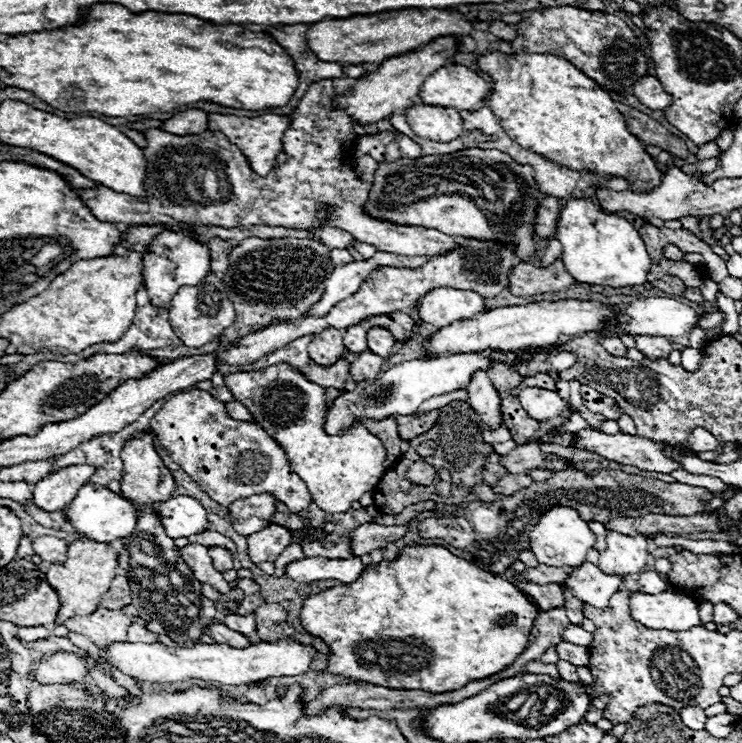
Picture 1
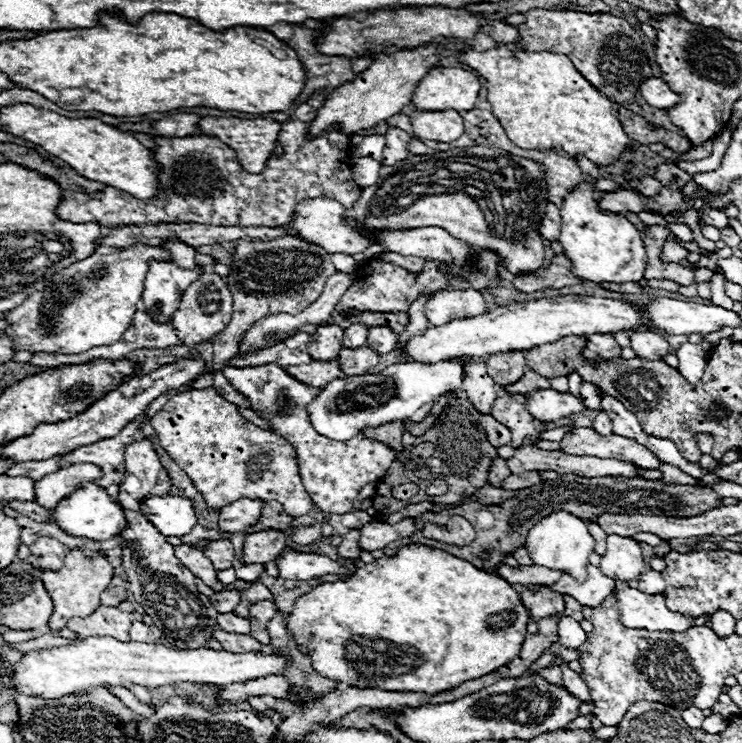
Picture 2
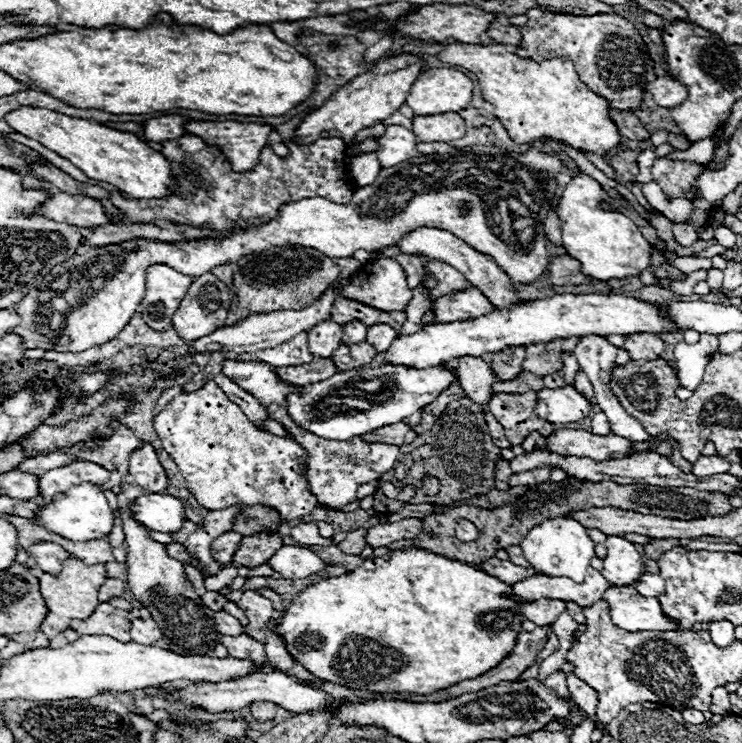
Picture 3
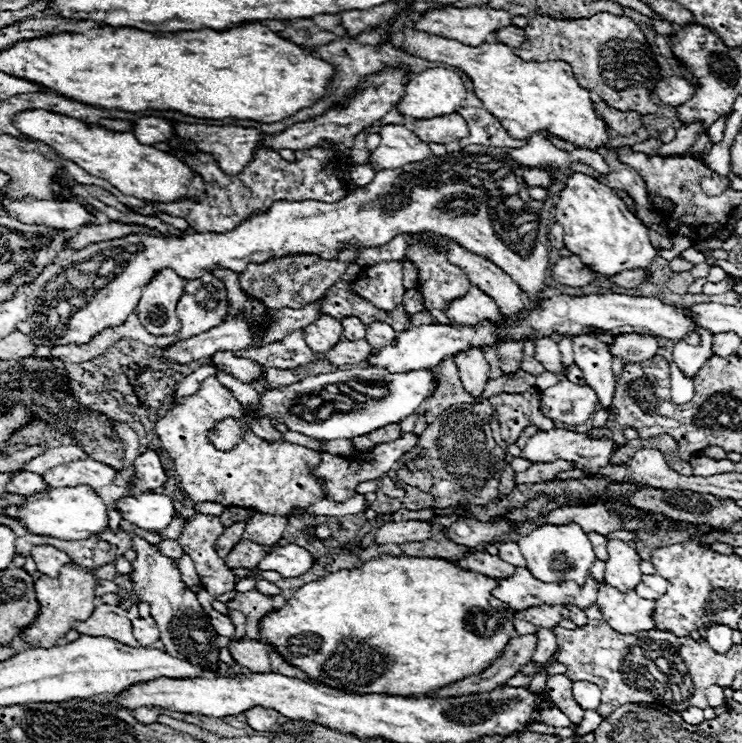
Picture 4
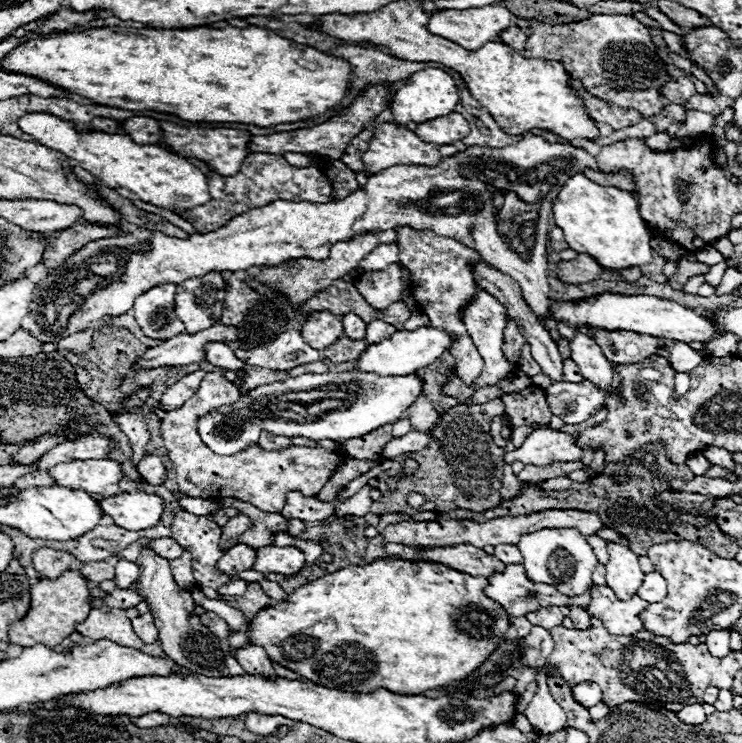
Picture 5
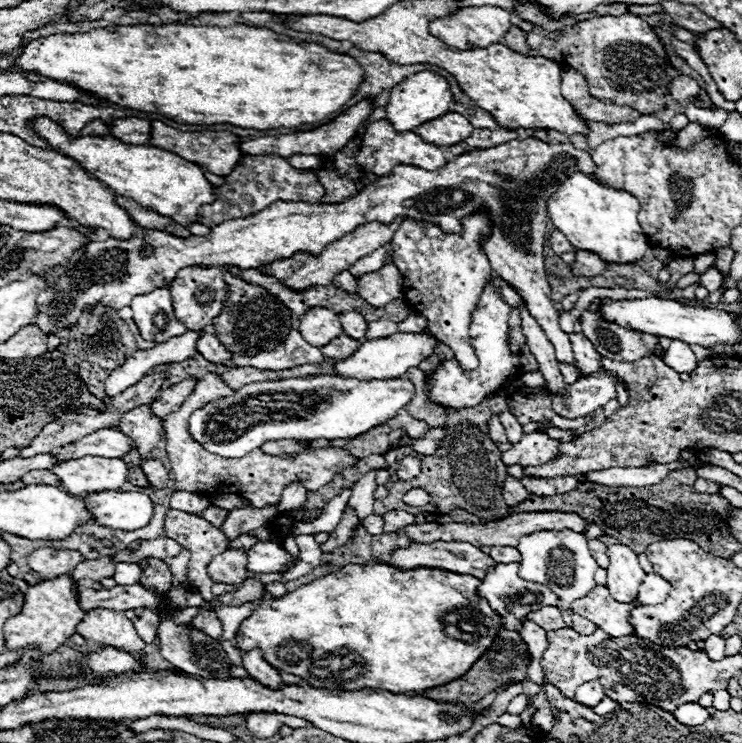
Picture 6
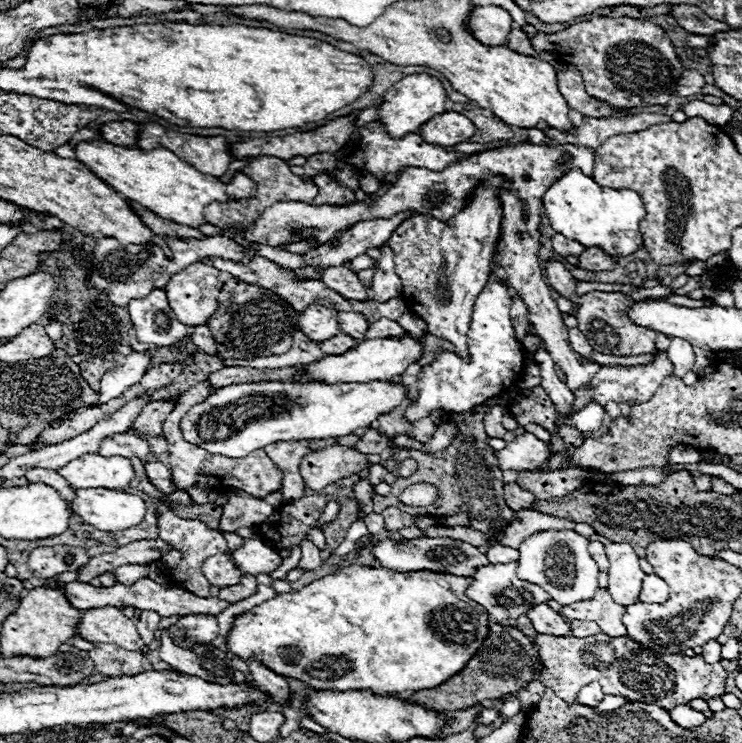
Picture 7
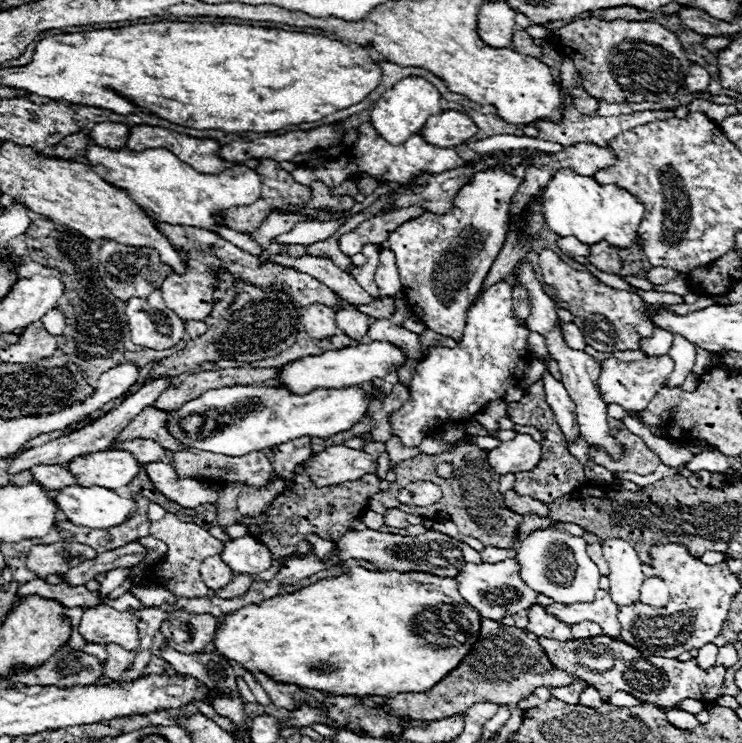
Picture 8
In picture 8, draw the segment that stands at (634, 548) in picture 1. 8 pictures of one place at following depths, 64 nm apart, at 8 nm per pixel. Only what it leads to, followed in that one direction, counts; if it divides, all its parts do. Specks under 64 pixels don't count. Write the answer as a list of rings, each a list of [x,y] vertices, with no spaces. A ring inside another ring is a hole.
[[[618,538],[604,540],[602,542],[604,558],[610,566],[610,596],[614,604],[628,606],[638,602],[640,598],[640,586],[644,582],[642,574],[642,562],[638,560],[638,554],[634,548]]]

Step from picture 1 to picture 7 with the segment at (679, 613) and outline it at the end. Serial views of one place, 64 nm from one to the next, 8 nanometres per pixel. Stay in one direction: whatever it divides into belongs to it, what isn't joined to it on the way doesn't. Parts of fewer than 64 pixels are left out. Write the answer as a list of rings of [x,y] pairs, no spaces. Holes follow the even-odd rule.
[[[598,588],[592,600],[574,602],[570,606],[564,606],[560,612],[570,620],[592,620],[602,628],[604,634],[612,638],[626,634],[626,628],[622,624],[624,606],[616,604],[606,588]]]

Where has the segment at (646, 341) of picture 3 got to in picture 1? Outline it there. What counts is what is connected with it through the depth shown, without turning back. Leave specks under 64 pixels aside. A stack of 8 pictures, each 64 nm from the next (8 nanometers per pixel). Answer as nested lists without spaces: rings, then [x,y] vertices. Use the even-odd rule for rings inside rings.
[[[634,336],[636,350],[640,350],[648,360],[666,358],[672,352],[672,342],[664,336]]]

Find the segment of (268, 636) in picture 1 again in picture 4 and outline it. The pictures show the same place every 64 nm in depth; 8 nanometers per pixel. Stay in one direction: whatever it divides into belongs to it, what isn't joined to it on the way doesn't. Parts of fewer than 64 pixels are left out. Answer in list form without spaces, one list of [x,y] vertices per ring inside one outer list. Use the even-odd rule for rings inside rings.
[[[248,590],[244,594],[238,594],[234,600],[228,602],[228,608],[238,610],[246,616],[246,636],[258,640],[258,622],[264,614],[274,610],[274,600],[270,596],[264,596],[262,592]]]

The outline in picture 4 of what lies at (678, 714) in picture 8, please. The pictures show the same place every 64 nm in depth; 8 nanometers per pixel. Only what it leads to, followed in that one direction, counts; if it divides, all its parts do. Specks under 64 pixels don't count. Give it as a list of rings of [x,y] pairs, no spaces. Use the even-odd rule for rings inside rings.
[[[690,706],[690,708],[682,710],[680,716],[682,716],[684,722],[690,722],[690,724],[694,724],[694,726],[700,724],[700,722],[704,722],[704,714],[702,714],[702,710],[698,710],[696,706]]]

